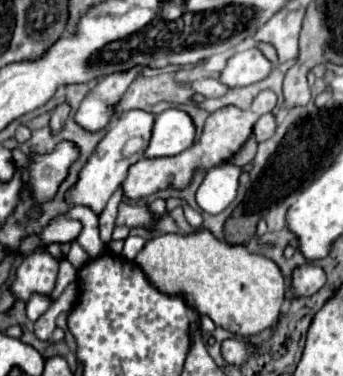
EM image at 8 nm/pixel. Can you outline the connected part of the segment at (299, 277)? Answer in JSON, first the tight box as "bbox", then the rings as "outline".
{"bbox":[292,264,326,296],"outline":[[[312,264],[300,266],[294,270],[294,284],[292,284],[292,294],[294,296],[310,296],[318,292],[326,282],[324,270]]]}

